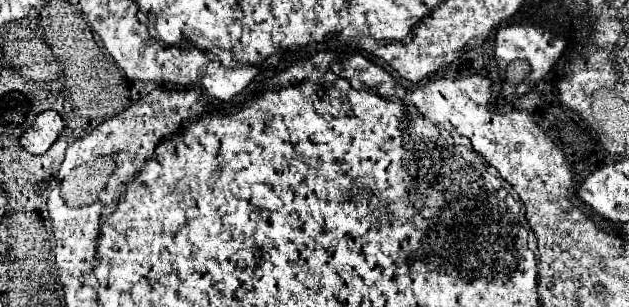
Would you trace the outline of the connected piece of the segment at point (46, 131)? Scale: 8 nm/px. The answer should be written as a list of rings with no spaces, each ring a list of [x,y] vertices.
[[[45,110],[37,116],[37,120],[33,120],[33,124],[25,130],[25,134],[21,136],[19,144],[23,150],[27,150],[29,154],[45,154],[51,144],[57,140],[57,136],[63,130],[63,120],[57,112],[53,110]]]

